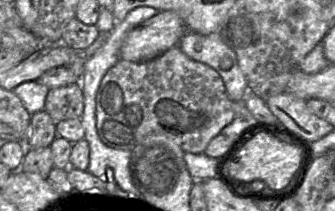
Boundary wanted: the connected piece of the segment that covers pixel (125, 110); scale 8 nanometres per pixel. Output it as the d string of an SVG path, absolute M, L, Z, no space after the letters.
M177 44L146 62L119 59L106 72L96 94L96 129L106 146L118 150L132 151L150 135L165 135L185 153L199 154L237 116L232 102L219 73L212 67L189 58Z

